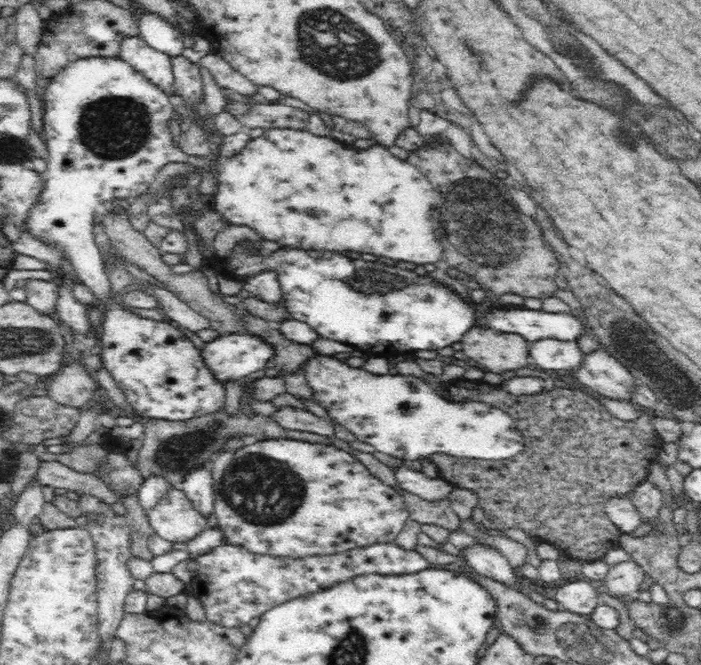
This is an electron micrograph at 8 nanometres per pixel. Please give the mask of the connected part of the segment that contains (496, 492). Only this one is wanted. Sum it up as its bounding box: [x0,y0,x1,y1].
[430,380,664,562]

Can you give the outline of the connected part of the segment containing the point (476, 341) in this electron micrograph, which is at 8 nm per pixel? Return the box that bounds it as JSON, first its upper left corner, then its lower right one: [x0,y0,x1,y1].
[462,328,532,374]

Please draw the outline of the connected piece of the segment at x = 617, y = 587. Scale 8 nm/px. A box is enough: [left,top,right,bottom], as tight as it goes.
[604,562,648,596]

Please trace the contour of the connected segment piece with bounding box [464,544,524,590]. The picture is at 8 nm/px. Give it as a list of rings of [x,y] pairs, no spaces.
[[[476,544],[472,548],[466,548],[464,554],[466,554],[472,570],[476,570],[478,574],[488,576],[496,582],[502,582],[512,590],[516,590],[516,588],[524,590],[520,578],[514,578],[514,574],[512,574],[514,568],[510,568],[510,562],[502,554],[498,554],[496,550],[486,548],[482,544]]]

